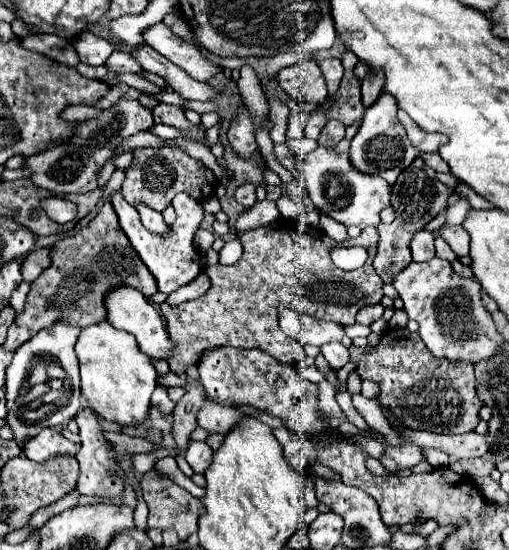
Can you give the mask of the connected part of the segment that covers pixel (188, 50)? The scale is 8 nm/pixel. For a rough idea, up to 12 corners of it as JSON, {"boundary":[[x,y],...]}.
{"boundary":[[164,23],[142,37],[160,55],[198,81],[222,69]]}

